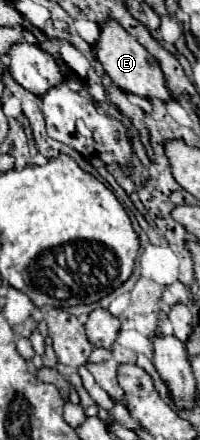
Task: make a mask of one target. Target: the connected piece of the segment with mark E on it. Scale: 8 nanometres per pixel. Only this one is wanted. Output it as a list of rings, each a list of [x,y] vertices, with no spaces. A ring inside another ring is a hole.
[[[109,18],[101,24],[101,34],[95,42],[95,52],[97,52],[97,60],[101,62],[105,74],[111,78],[113,84],[123,88],[125,92],[131,92],[131,94],[137,94],[149,100],[151,98],[159,98],[163,102],[171,100],[171,94],[165,86],[165,78],[163,78],[163,72],[157,60],[131,34],[127,34],[115,20]]]

